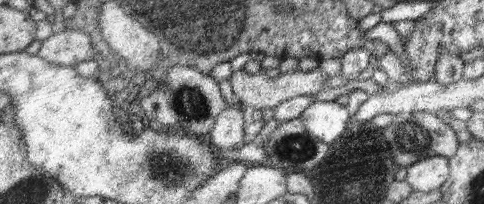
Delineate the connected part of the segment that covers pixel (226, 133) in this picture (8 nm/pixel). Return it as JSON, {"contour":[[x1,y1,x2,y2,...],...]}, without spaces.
{"contour":[[232,106,224,110,216,120,215,126,209,133,214,146,237,151,246,143,245,115,243,109,235,109]]}

